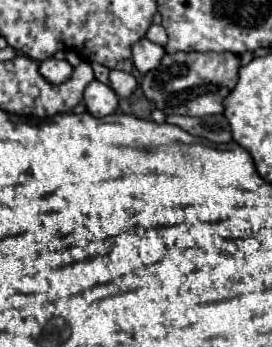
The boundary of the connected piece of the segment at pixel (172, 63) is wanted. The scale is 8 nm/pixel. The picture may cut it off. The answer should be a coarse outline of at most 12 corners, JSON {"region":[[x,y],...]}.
{"region":[[176,52],[140,90],[164,114],[224,112],[236,54]]}

